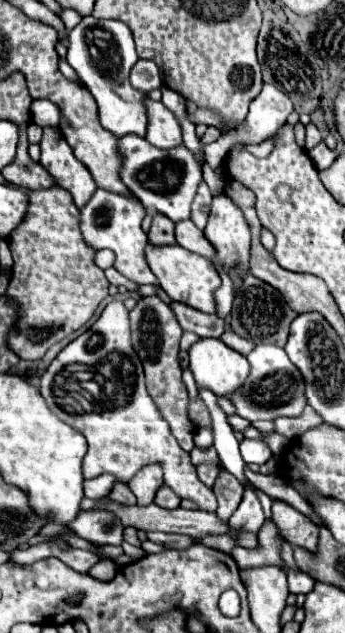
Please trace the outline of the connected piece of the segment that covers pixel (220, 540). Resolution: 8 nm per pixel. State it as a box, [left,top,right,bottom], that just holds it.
[202,536,236,554]

